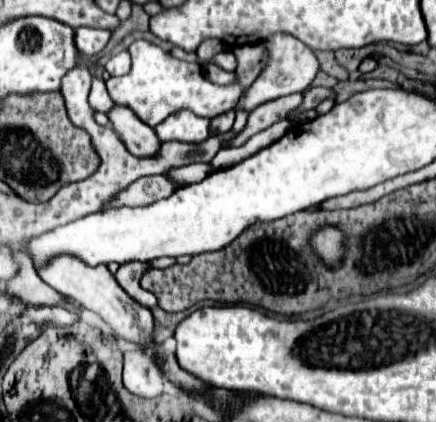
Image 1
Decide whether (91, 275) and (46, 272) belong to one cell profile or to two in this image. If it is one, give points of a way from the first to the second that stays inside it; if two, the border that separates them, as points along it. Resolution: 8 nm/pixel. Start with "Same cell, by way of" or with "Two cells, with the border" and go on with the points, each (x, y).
Same cell, by way of (68, 274)

